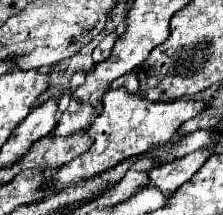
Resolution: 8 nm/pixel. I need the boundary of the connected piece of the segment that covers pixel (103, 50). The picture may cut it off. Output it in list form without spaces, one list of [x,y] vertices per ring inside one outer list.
[[[113,31],[113,33],[109,33],[97,47],[95,47],[95,51],[93,51],[93,61],[95,63],[101,63],[101,61],[105,61],[107,57],[109,57],[109,53],[111,53],[111,47],[113,47],[113,43],[117,41],[117,33]]]

